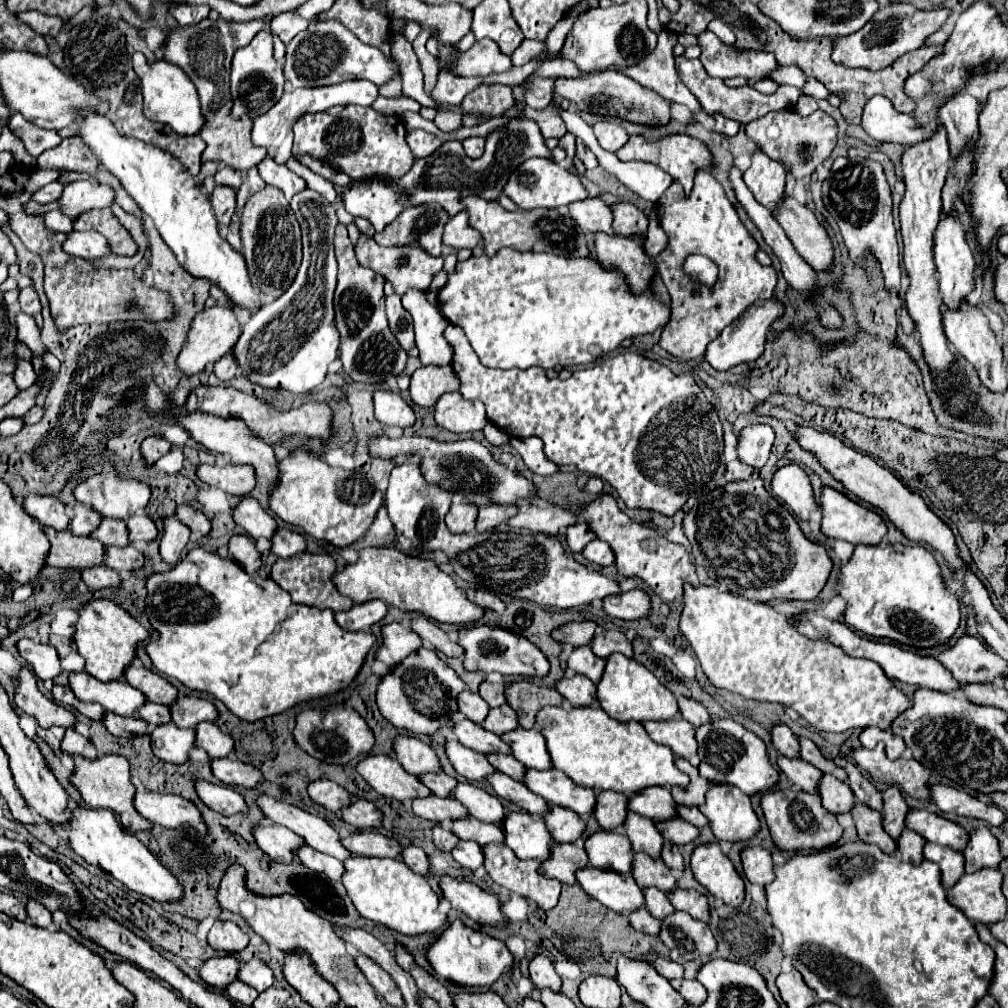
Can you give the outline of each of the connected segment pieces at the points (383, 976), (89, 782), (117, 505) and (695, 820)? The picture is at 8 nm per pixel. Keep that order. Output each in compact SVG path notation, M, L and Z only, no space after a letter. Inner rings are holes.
M360 954L356 956L356 966L362 970L362 974L366 976L366 980L374 986L374 990L390 1004L390 1006L404 1006L402 994L396 986L396 982L392 980L392 976L388 972L384 972L376 962L372 962L368 956Z
M102 756L102 758L74 758L76 762L76 770L72 776L72 784L80 790L82 800L90 806L90 808L108 808L114 814L120 816L120 824L124 830L136 834L142 830L150 830L152 824L138 814L138 810L134 808L134 794L136 788L130 782L130 770L128 770L128 760L124 756Z
M104 464L100 474L90 476L76 486L74 496L78 502L94 506L94 510L104 518L126 520L146 508L150 488L138 480L120 480L112 466Z
M678 806L678 814L680 814L680 818L684 818L686 822L690 822L690 824L694 824L696 828L704 828L704 826L708 826L710 822L708 822L708 818L698 810L698 808L688 808L688 806Z

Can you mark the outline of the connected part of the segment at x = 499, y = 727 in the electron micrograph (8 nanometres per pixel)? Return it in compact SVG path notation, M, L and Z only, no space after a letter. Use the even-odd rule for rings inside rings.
M504 704L504 706L498 706L498 708L490 708L488 718L484 720L482 726L486 730L502 736L510 730L516 730L520 724L518 724L518 714L508 704Z

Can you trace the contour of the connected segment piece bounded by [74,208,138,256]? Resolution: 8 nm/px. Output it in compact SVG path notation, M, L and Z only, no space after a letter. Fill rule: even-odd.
M100 208L100 210L88 210L80 214L74 220L76 230L96 230L100 232L116 256L132 256L136 254L138 246L128 234L128 230L118 222L118 218L112 214L110 208Z

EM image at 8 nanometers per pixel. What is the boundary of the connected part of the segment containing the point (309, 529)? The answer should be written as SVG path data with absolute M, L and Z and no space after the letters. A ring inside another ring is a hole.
M294 450L278 464L280 480L270 494L272 512L286 524L302 528L306 534L326 540L338 548L360 540L372 526L384 504L384 494L374 488L366 474L344 468L330 468L324 460L312 458L308 450Z

